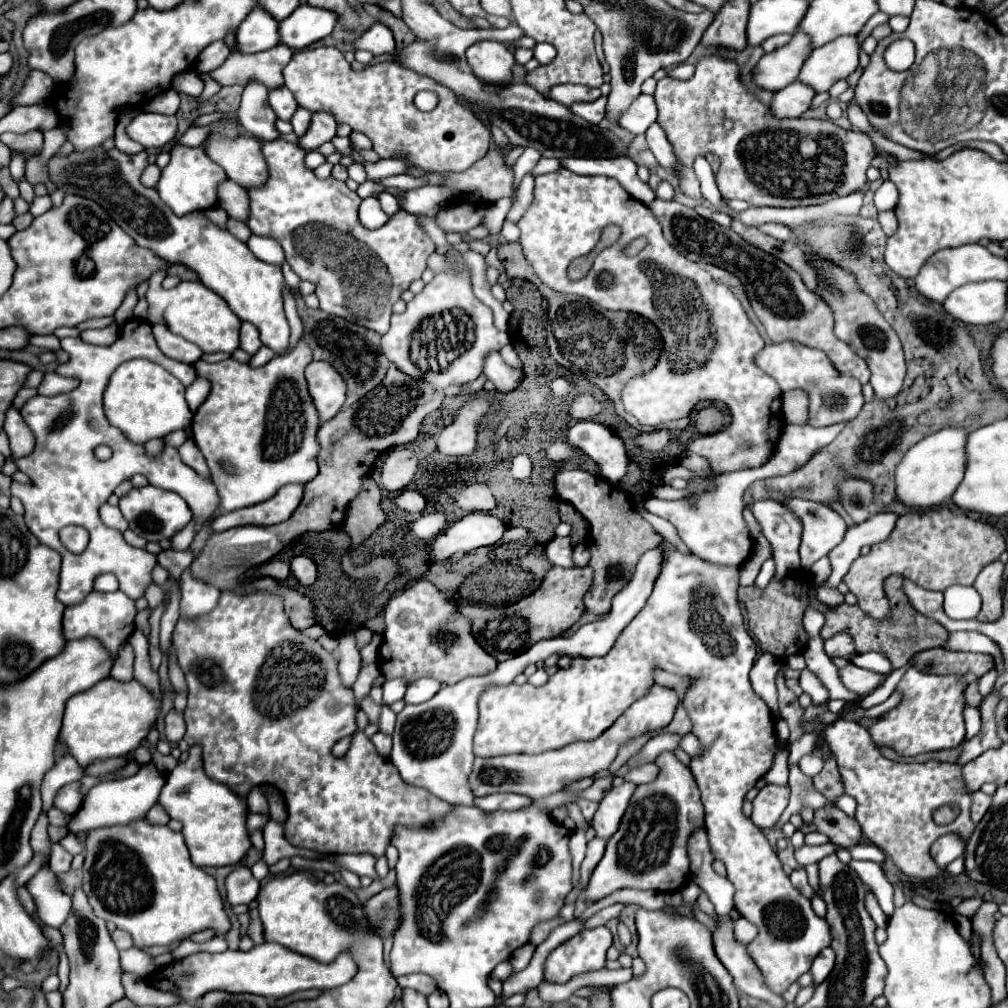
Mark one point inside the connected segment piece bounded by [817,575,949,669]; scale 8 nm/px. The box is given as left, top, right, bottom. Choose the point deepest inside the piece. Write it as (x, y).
(910, 632)

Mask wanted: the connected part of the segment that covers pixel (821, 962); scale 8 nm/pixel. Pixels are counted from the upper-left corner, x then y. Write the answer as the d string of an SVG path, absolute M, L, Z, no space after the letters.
M827 947L825 951L821 951L817 955L817 959L813 961L813 967L811 967L811 973L813 973L813 981L815 983L823 983L827 979L827 975L831 973L835 965L835 951L831 947Z

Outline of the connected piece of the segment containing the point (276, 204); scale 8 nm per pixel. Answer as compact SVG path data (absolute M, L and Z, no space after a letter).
M277 139L271 143L263 143L263 155L269 165L269 181L261 189L249 189L251 215L247 225L251 227L251 231L255 235L271 237L281 243L291 269L303 281L311 281L317 287L315 295L319 297L321 311L341 319L349 319L361 327L369 327L371 331L385 335L389 331L393 303L405 289L409 289L415 279L421 279L421 273L427 267L427 257L435 251L435 243L419 225L419 217L407 211L397 211L395 215L391 215L385 227L373 231L365 229L359 225L358 208L362 201L359 195L355 191L349 191L349 187L335 177L317 179L317 175L313 175L313 171L305 167L303 149L289 141Z

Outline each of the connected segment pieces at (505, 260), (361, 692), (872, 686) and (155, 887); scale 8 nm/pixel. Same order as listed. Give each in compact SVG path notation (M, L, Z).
M519 243L501 245L501 247L499 247L499 259L501 259L501 263L503 263L505 273L507 273L509 279L531 281L535 287L541 287L541 281L539 281L539 277L533 273L533 269L529 267L529 263L525 261Z
M377 662L369 664L361 669L352 687L357 705L360 705L363 698L370 693L374 679L381 675L382 673L379 670Z
M847 665L847 667L839 669L839 679L849 691L865 697L883 683L885 675L879 675L879 673L873 673L873 671L855 667L855 665Z
M145 819L125 827L101 827L89 831L85 841L87 855L83 865L83 891L87 893L93 913L105 921L113 921L117 929L131 933L135 947L169 945L189 939L193 933L213 929L215 935L227 935L231 921L225 903L217 891L215 879L191 863L187 845L181 833L171 831L167 825L151 825Z

